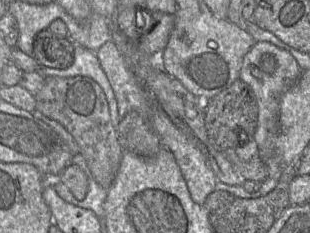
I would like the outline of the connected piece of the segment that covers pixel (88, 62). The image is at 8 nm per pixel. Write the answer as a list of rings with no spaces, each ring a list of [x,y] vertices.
[[[74,44],[73,62],[67,69],[53,69],[40,67],[39,72],[44,77],[89,77],[94,80],[103,90],[111,117],[112,125],[117,129],[119,124],[119,113],[117,100],[106,74],[101,68],[100,62],[94,51],[90,51],[80,45]]]

